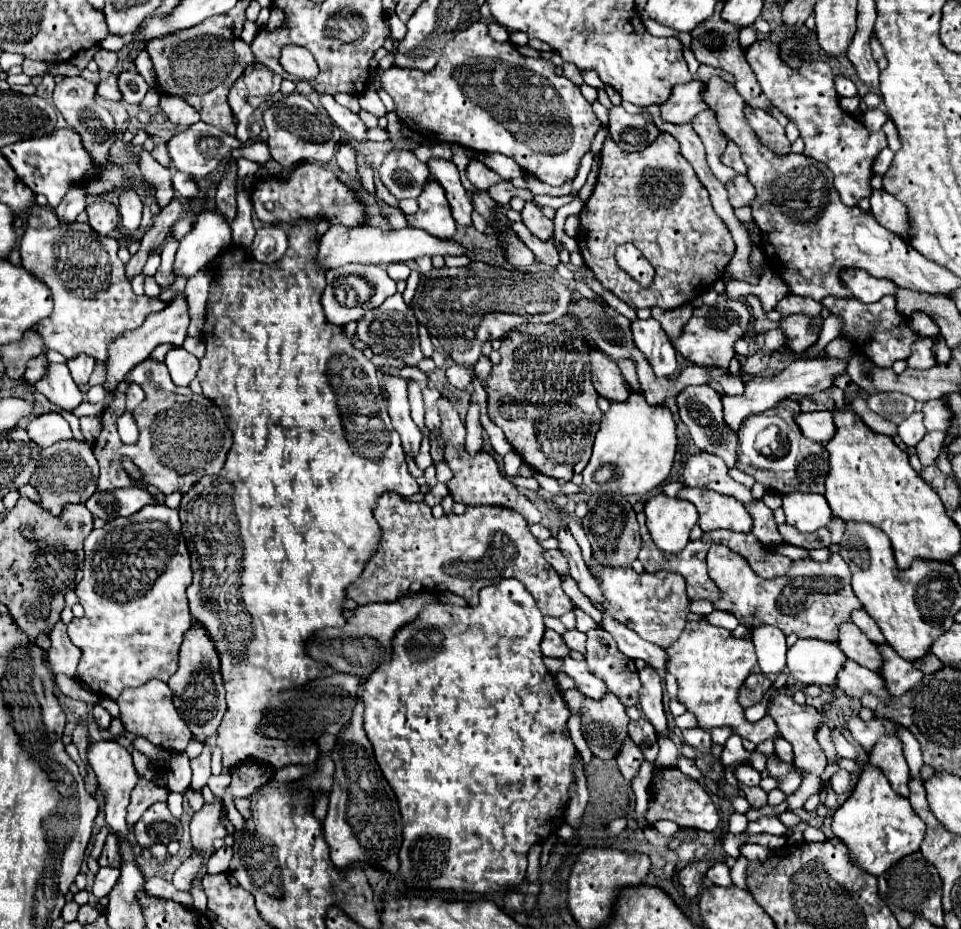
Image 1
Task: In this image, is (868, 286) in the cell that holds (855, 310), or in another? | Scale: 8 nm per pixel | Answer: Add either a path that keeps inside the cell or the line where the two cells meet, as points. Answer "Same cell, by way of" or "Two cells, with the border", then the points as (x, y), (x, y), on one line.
Two cells, with the border (853, 299), (858, 299), (861, 300), (863, 303), (869, 304), (881, 300), (884, 296), (895, 297)

